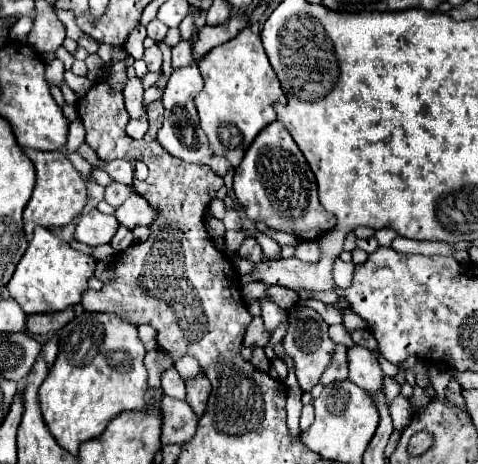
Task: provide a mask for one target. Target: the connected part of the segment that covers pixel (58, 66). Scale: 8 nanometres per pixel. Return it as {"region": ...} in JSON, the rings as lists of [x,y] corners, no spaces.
{"region":[[[53,59],[51,63],[47,63],[47,73],[45,73],[45,77],[47,77],[49,83],[61,85],[63,73],[65,73],[65,67],[63,67],[63,63],[61,63],[59,59]]]}

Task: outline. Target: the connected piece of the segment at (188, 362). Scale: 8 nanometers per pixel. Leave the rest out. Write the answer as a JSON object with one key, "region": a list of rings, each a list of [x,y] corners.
{"region":[[[185,355],[185,357],[177,359],[177,361],[175,361],[175,369],[179,371],[179,375],[183,375],[183,377],[187,377],[187,379],[197,377],[199,371],[201,371],[199,363],[197,363],[195,357],[191,357],[191,355]]]}

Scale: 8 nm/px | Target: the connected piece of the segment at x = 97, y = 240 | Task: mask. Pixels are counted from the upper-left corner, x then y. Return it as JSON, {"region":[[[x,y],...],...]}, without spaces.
{"region":[[[97,209],[81,217],[77,229],[75,229],[75,239],[83,245],[97,247],[97,245],[107,245],[111,237],[115,235],[119,223],[111,215],[103,215]]]}

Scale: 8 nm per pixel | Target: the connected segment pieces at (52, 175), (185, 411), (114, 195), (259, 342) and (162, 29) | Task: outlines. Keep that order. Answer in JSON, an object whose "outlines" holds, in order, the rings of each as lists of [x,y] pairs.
{"outlines":[[[[25,149],[25,155],[31,159],[37,171],[37,185],[35,191],[23,211],[23,225],[27,239],[33,237],[33,229],[37,225],[53,229],[53,227],[65,227],[69,225],[85,207],[87,201],[87,189],[83,177],[77,173],[77,169],[71,165],[67,155],[63,151],[33,151]]],[[[163,397],[161,399],[161,409],[163,409],[163,433],[161,433],[161,443],[187,443],[197,429],[197,417],[193,409],[179,399],[173,397]]],[[[111,183],[109,187],[105,187],[105,201],[113,207],[119,207],[129,195],[131,195],[131,187],[123,183]]],[[[253,317],[253,321],[247,327],[243,345],[247,345],[247,347],[265,347],[269,343],[269,339],[271,339],[271,335],[265,333],[263,319],[261,317]]],[[[153,19],[153,21],[147,25],[147,35],[149,35],[153,41],[163,41],[167,29],[169,29],[169,27],[163,25],[159,19]]]]}

